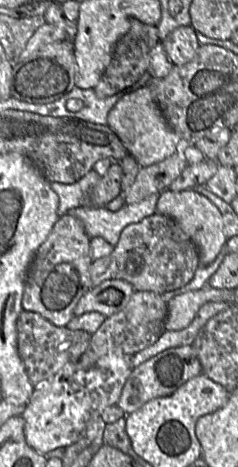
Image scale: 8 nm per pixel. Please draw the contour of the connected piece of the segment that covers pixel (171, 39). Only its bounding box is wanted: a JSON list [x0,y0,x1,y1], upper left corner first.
[163,25,201,66]

